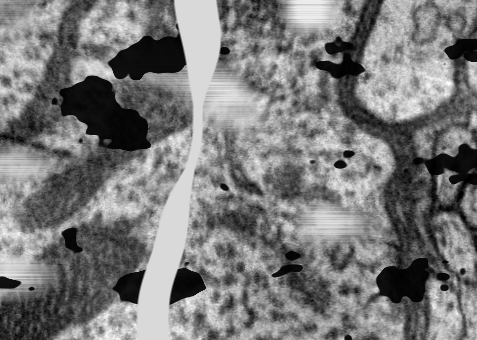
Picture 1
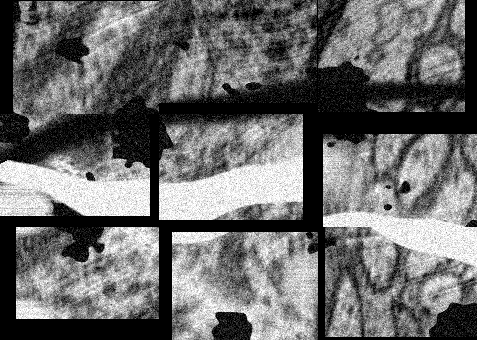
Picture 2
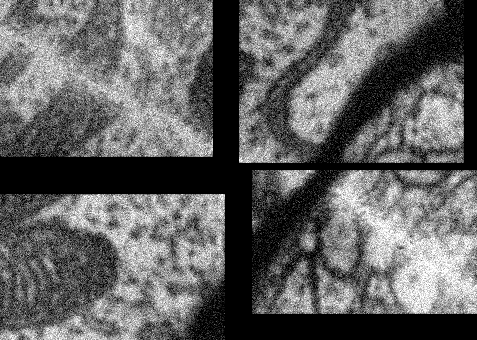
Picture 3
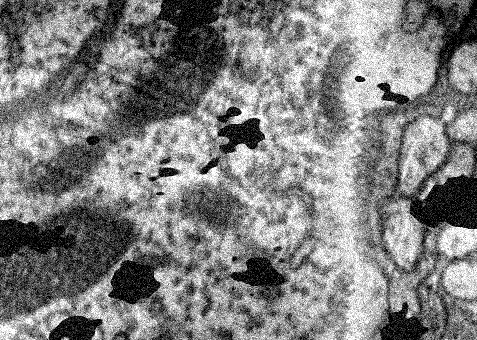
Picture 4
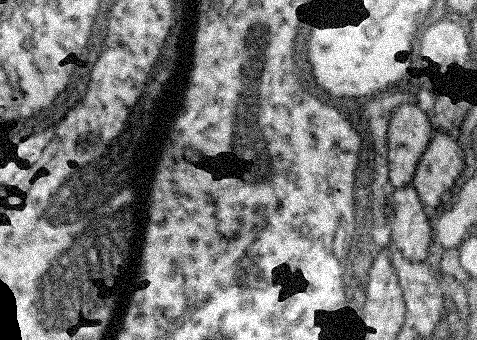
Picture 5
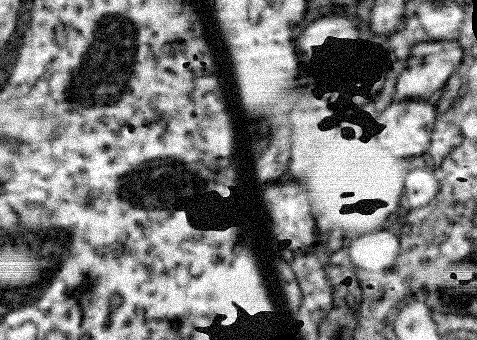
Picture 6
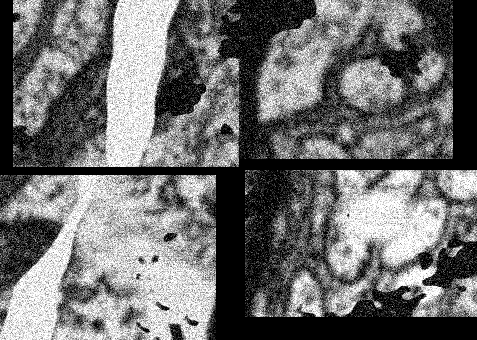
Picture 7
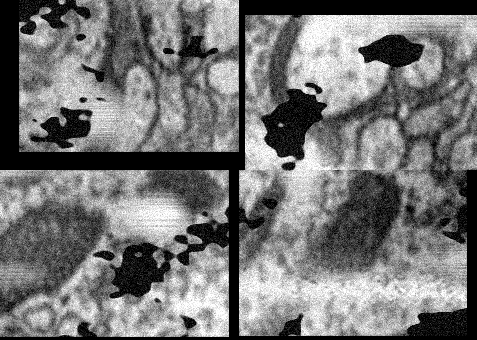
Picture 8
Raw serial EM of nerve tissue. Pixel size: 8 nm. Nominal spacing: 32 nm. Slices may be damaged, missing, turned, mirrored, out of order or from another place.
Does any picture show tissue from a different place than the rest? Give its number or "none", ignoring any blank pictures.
none

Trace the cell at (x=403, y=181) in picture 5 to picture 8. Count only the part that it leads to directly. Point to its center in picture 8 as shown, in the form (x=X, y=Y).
(x=384, y=148)

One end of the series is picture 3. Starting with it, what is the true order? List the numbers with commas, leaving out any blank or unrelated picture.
3, 5, 2, 7, 1, 4, 8, 6

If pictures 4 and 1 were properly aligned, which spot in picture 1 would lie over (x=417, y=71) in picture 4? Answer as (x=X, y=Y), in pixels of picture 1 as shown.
(x=435, y=79)

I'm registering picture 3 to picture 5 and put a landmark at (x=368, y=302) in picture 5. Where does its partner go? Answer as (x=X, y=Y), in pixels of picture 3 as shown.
(x=277, y=298)

